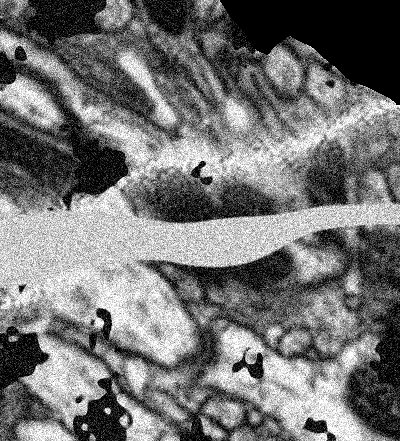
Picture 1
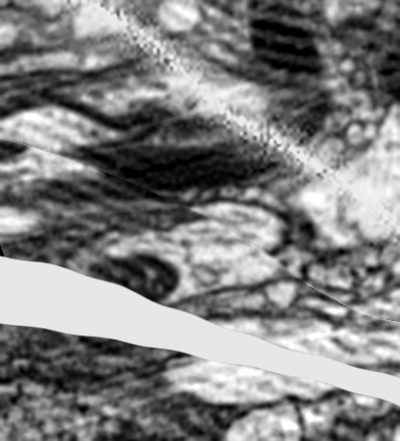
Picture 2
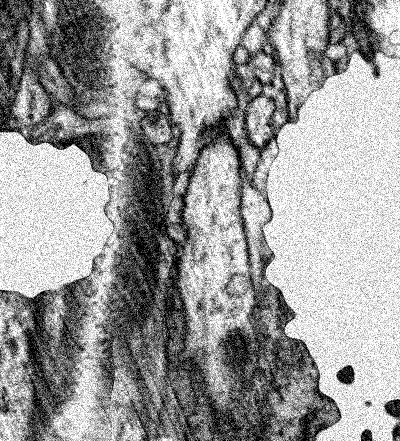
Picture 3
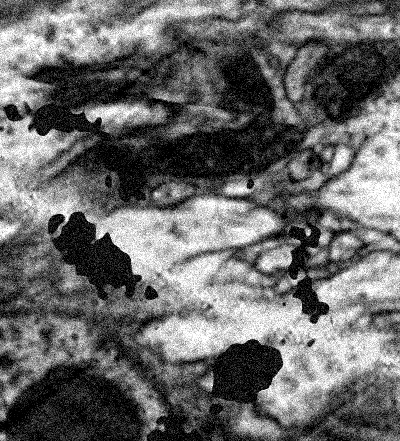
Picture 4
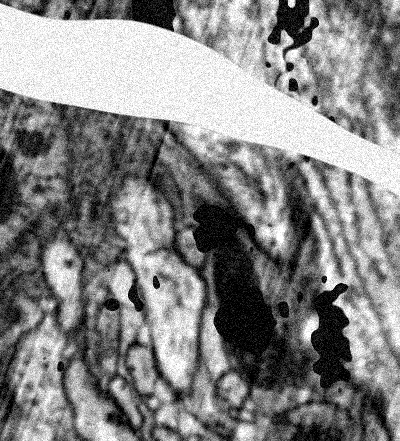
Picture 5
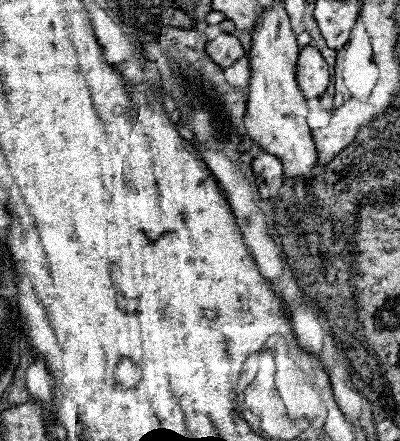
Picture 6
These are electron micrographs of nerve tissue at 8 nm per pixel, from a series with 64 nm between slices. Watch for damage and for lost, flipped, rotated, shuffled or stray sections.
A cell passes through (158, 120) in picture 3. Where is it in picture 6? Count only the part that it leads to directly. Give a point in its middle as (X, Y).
(226, 50)

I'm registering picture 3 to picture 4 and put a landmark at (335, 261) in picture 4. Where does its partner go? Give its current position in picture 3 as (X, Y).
(271, 74)

